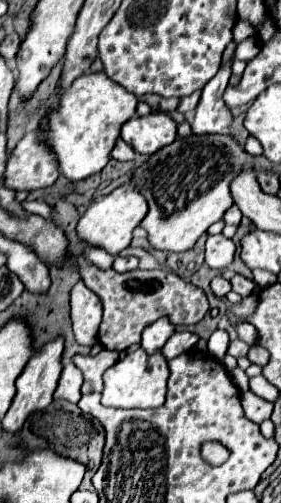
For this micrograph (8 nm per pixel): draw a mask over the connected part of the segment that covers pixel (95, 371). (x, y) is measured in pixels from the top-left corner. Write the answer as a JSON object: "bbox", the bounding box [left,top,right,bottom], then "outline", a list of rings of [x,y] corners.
{"bbox":[73,350,119,394],"outline":[[[101,350],[97,355],[75,355],[73,364],[83,372],[83,388],[81,394],[89,394],[89,392],[101,392],[103,390],[103,374],[109,366],[113,366],[117,362],[119,354],[111,352],[111,350]]]}

